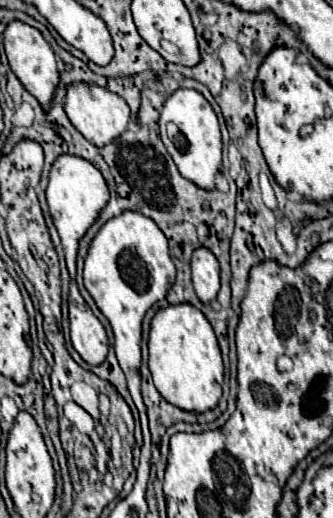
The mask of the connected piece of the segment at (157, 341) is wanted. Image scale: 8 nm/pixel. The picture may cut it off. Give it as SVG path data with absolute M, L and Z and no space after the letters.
M178 304L158 310L150 324L148 348L152 380L164 400L196 414L216 408L222 396L224 362L216 334L200 310L192 304Z

